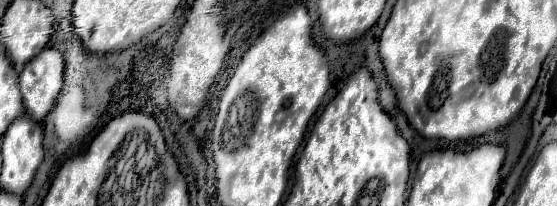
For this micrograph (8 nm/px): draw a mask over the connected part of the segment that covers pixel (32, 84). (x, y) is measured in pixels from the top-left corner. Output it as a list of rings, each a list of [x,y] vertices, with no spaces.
[[[46,47],[36,55],[36,59],[28,61],[20,73],[20,91],[24,99],[26,115],[42,123],[44,117],[56,103],[56,97],[62,89],[64,75],[64,59],[58,49]]]

